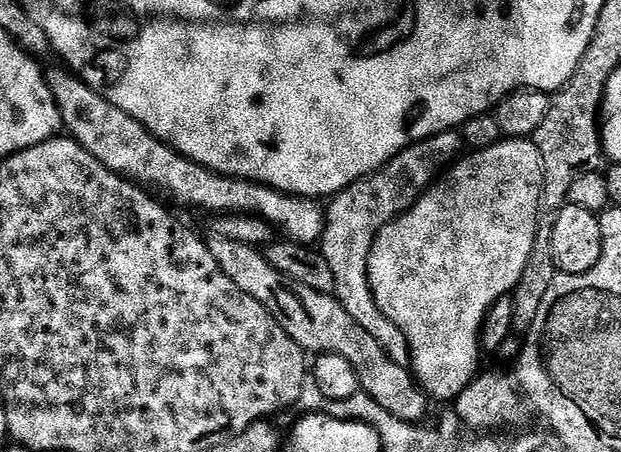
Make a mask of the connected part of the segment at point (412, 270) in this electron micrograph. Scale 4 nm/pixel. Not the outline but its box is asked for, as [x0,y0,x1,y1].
[369,139,545,402]

